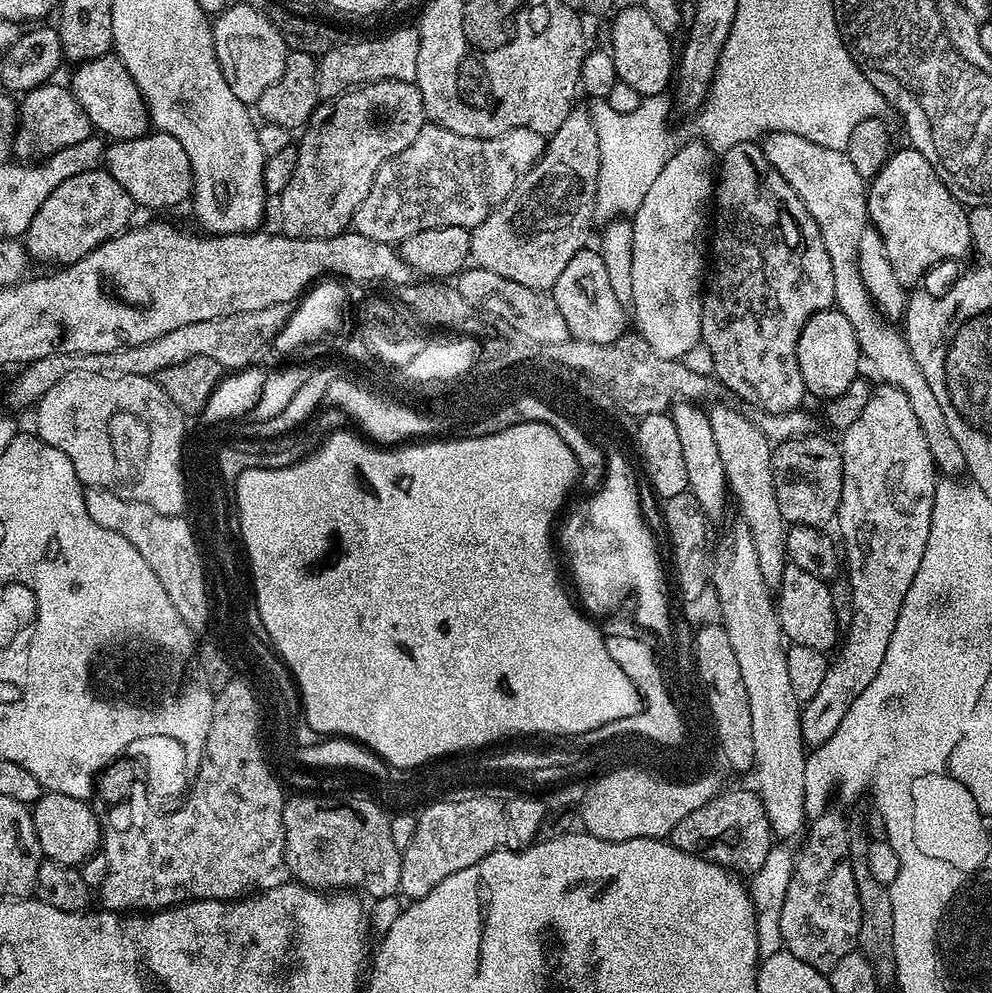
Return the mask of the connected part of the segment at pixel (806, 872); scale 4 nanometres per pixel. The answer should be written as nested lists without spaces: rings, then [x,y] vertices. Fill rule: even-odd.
[[[821,811],[807,825],[803,837],[804,849],[795,857],[796,865],[790,878],[790,890],[786,890],[786,902],[782,902],[782,945],[794,958],[802,958],[806,966],[822,973],[831,972],[846,954],[857,951],[862,926],[862,906],[858,902],[858,886],[854,886],[854,870],[850,862],[848,841],[849,821],[840,812]]]

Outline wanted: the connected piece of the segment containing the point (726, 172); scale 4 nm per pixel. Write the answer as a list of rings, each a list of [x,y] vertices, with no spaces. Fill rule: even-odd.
[[[750,140],[738,142],[719,157],[718,171],[714,176],[714,227],[710,232],[710,275],[707,277],[706,291],[702,299],[704,305],[702,306],[700,339],[707,350],[710,350],[713,358],[715,379],[720,384],[724,383],[738,399],[760,408],[761,413],[797,411],[803,405],[800,403],[806,400],[806,393],[802,382],[802,370],[798,370],[796,343],[802,334],[802,326],[815,312],[821,312],[835,305],[834,270],[830,266],[830,254],[826,254],[826,242],[822,242],[822,234],[814,218],[810,218],[806,206],[802,206],[802,198],[794,194],[786,178],[782,178],[782,174],[778,174],[778,170],[774,170],[774,166],[766,162],[766,154],[759,143]]]

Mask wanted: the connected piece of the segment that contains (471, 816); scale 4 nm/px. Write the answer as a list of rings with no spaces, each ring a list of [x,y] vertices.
[[[504,797],[471,800],[462,804],[445,804],[432,808],[432,811],[428,811],[426,814],[420,812],[416,816],[414,838],[410,841],[410,846],[406,846],[400,853],[402,878],[400,879],[399,895],[408,896],[407,899],[413,901],[430,894],[430,890],[434,890],[434,886],[438,886],[438,882],[450,878],[450,874],[458,874],[458,870],[466,870],[470,866],[474,866],[474,862],[488,856],[488,849],[495,848],[498,844],[511,844],[517,850],[528,847],[537,839],[540,832],[539,818],[539,804]]]

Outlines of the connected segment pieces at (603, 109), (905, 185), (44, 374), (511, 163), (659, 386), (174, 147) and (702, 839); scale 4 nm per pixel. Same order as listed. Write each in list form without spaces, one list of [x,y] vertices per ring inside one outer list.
[[[661,94],[659,96],[645,96],[641,99],[638,110],[634,110],[630,114],[618,114],[614,110],[610,110],[607,100],[592,100],[587,105],[589,114],[592,115],[594,122],[594,131],[598,133],[598,186],[596,187],[596,220],[600,222],[607,222],[615,220],[620,217],[631,217],[638,210],[638,206],[642,206],[642,198],[646,198],[647,192],[650,190],[650,185],[654,182],[654,178],[658,178],[658,174],[662,170],[662,166],[666,166],[666,162],[674,151],[674,143],[672,144],[672,136],[668,133],[668,104],[670,108],[670,100],[667,95]]]
[[[904,146],[901,152],[893,151],[867,189],[868,219],[871,227],[882,234],[886,258],[890,258],[894,278],[900,284],[919,285],[934,265],[944,260],[963,261],[963,256],[973,251],[968,208],[946,190],[934,166],[917,148]]]
[[[282,302],[278,306],[266,306],[263,310],[250,310],[242,314],[230,314],[222,318],[210,318],[202,322],[190,322],[190,326],[178,326],[178,330],[170,330],[170,334],[162,334],[162,338],[154,338],[150,342],[142,342],[133,348],[119,348],[117,352],[55,352],[46,354],[46,358],[38,358],[33,364],[23,365],[20,377],[8,388],[8,404],[12,408],[31,409],[41,396],[50,390],[50,386],[58,386],[62,378],[74,374],[111,374],[113,376],[155,377],[166,366],[176,366],[178,362],[186,362],[186,358],[214,358],[225,370],[239,370],[255,365],[256,360],[270,348],[276,335],[287,324],[294,309],[293,302]]]
[[[426,122],[422,130],[418,130],[418,138],[414,138],[414,142],[410,142],[410,146],[402,150],[402,154],[394,154],[394,158],[382,162],[378,174],[374,174],[370,194],[362,198],[362,206],[358,206],[351,227],[366,238],[374,238],[374,242],[393,246],[398,246],[403,240],[410,238],[410,234],[418,234],[422,230],[446,226],[462,226],[469,230],[476,228],[540,160],[545,143],[545,137],[529,128],[510,130],[501,136],[483,140],[466,138],[462,134],[454,134],[454,130],[446,130],[442,126]]]
[[[628,332],[614,342],[594,343],[569,339],[560,353],[562,364],[573,373],[580,372],[601,383],[613,402],[635,418],[669,411],[678,401],[695,403],[710,395],[715,381],[688,370],[683,361],[658,357],[637,333]]]
[[[149,131],[147,136],[139,136],[133,140],[114,140],[104,149],[103,167],[130,194],[133,205],[144,208],[176,208],[180,203],[187,201],[192,194],[192,171],[190,158],[186,158],[186,150],[178,138],[170,138],[170,134]]]
[[[724,790],[706,802],[706,806],[698,806],[694,814],[686,814],[686,818],[674,826],[670,842],[686,854],[714,862],[730,872],[751,874],[759,870],[762,862],[766,862],[766,854],[770,854],[774,846],[774,833],[764,804],[755,791]]]

